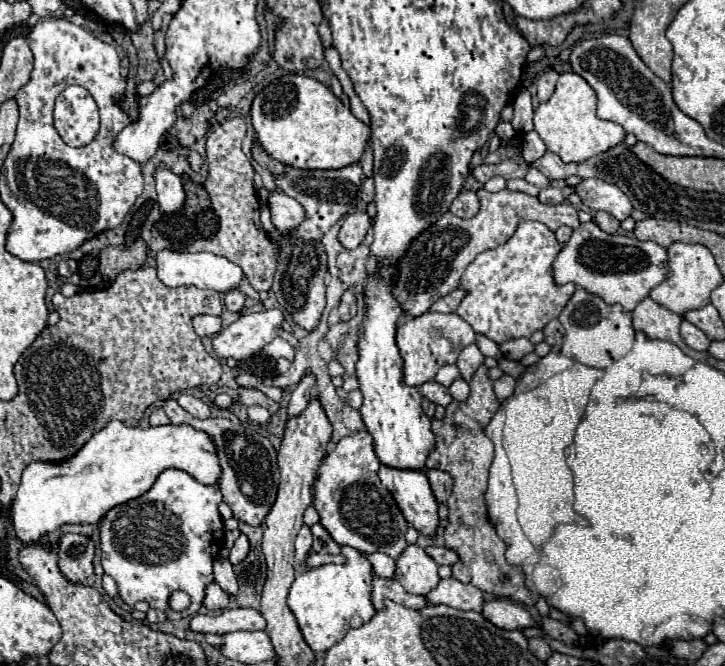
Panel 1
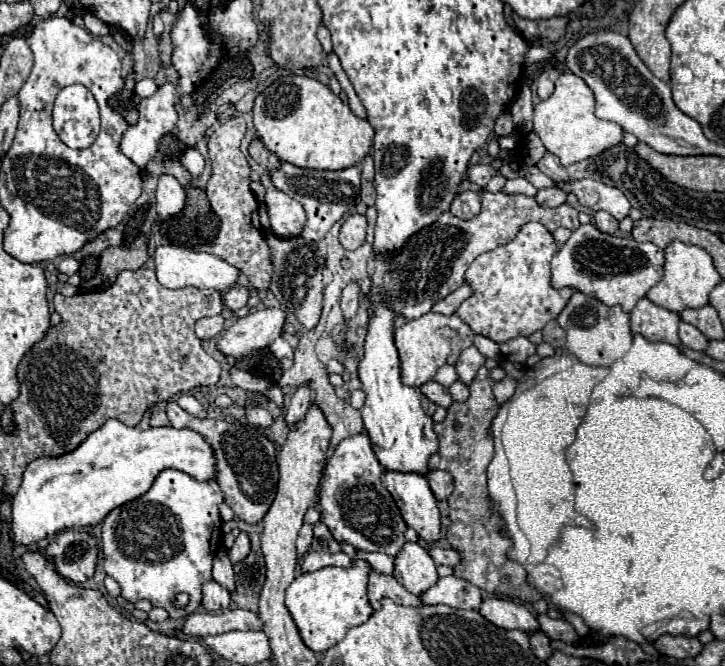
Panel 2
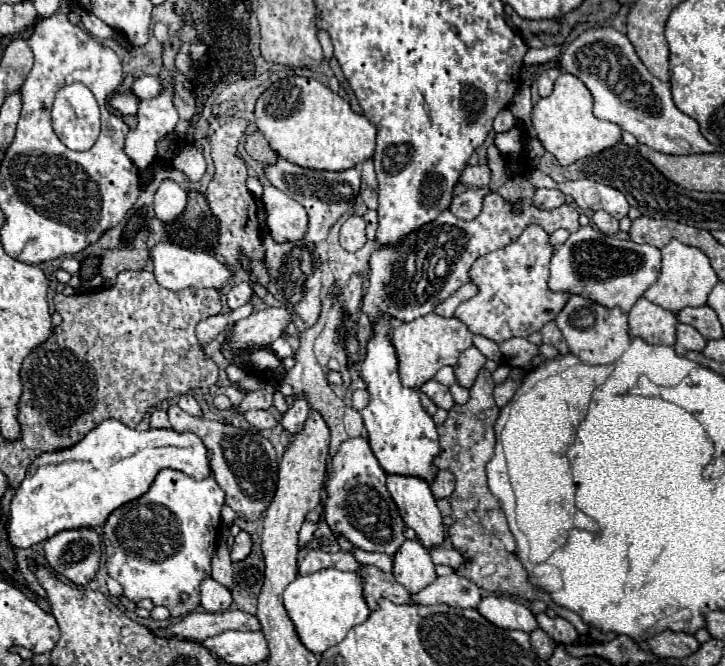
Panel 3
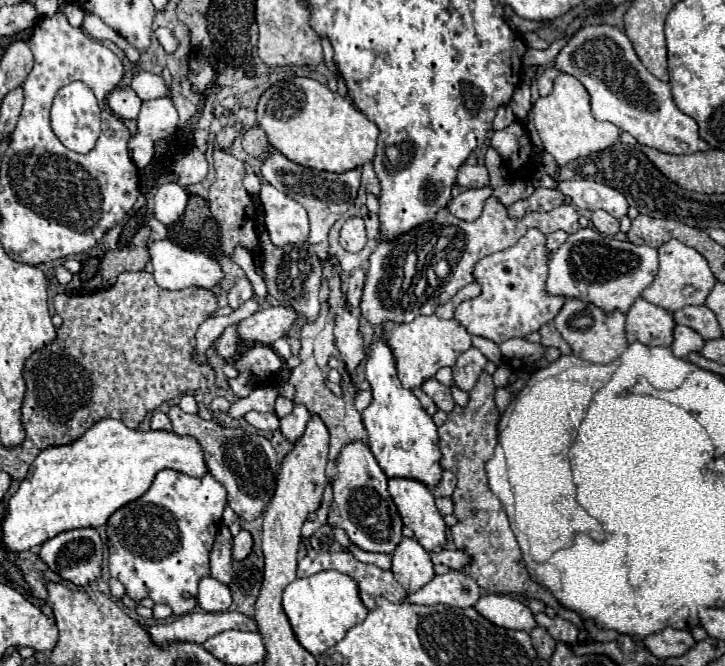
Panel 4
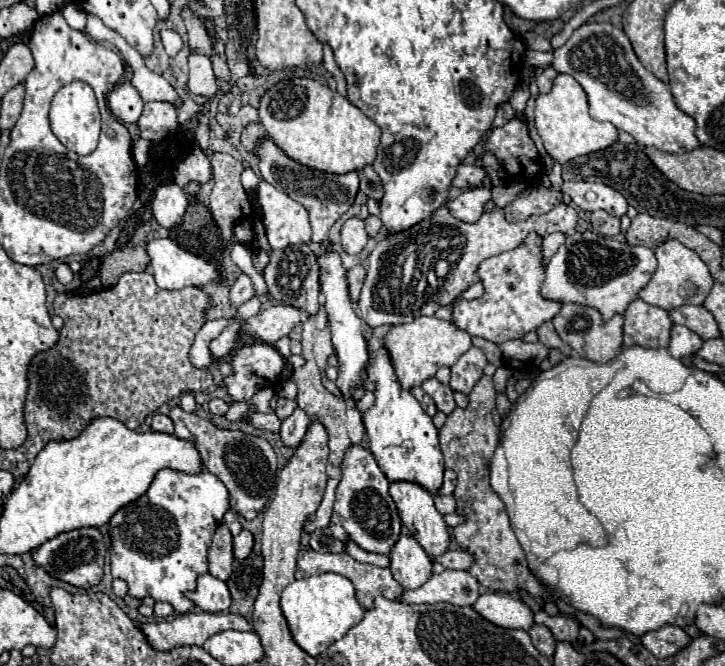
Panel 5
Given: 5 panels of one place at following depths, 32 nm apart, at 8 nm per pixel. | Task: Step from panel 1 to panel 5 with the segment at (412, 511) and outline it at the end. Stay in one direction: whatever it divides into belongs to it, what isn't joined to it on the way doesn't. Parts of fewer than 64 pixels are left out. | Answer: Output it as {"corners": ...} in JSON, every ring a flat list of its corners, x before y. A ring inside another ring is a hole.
{"corners":[[392,482,390,484,390,496,398,508,402,524,412,532,412,536,418,540,418,544,424,548,424,552,430,558,436,558,444,554,450,546,450,530,444,522,444,518,438,514,434,508,434,498,430,492,426,492,422,486,412,484,412,482]]}

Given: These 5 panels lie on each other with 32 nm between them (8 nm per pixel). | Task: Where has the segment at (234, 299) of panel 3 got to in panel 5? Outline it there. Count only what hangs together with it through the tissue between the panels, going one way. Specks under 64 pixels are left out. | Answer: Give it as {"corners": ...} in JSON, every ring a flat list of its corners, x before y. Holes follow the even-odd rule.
{"corners":[[240,274,234,282,234,286,230,288,230,304,232,306,240,306,244,304,246,300,250,300,254,296,254,284,252,280,246,276,246,274]]}

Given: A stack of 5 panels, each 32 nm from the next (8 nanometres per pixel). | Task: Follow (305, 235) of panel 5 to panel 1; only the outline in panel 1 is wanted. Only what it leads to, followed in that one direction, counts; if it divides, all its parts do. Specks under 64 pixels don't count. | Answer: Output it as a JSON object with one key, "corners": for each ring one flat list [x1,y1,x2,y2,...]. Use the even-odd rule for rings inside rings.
{"corners":[[272,190,268,196,268,208,272,216,272,224,278,232,292,232,304,222,304,208,294,198,284,192]]}

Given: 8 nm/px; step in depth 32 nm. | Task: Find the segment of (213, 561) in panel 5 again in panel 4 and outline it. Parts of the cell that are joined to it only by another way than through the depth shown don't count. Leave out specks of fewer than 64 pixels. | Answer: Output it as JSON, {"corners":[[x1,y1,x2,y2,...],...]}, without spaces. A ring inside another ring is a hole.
{"corners":[[222,526,216,534,210,552,210,574,224,584,232,580,232,534,226,526]]}

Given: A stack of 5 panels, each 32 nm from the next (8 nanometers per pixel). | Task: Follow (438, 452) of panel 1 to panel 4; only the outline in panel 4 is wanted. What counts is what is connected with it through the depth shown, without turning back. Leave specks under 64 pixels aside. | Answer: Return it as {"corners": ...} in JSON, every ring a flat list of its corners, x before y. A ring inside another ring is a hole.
{"corners":[[484,372,470,392,470,402,464,408,456,406,448,414,448,420,438,428,442,468,452,470,458,476,458,486,452,494,458,524,452,526,450,532,458,550,466,550,472,556,472,564,466,566,462,572,472,576,486,592,524,594,548,602,552,598,550,592,542,588,536,580,532,580,532,576,528,574,516,536,510,530,504,506,488,488,488,476,484,466,492,458,494,448,498,444,500,422,500,414,494,404,494,392,496,388,492,376]]}

